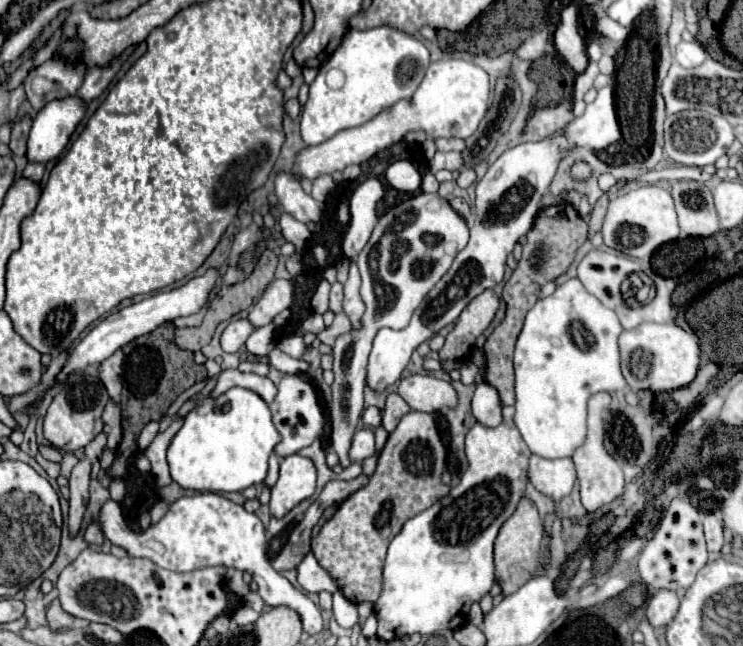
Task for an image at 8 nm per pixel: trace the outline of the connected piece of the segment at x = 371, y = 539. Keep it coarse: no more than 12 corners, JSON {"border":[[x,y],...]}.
{"border":[[433,414],[389,434],[371,482],[311,540],[349,602],[389,542],[451,490]]}

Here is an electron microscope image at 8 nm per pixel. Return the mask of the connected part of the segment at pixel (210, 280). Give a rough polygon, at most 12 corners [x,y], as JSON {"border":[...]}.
{"border":[[219,268],[107,316],[57,380],[207,304]]}

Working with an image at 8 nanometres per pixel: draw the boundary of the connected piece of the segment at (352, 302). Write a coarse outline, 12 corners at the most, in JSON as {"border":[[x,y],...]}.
{"border":[[351,262],[349,278],[343,284],[343,310],[353,326],[361,326],[365,304],[359,296],[361,276]]}

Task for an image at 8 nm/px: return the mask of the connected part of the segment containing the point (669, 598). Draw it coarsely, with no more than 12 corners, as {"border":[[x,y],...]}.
{"border":[[657,590],[647,602],[653,628],[667,626],[679,608],[679,596]]}

